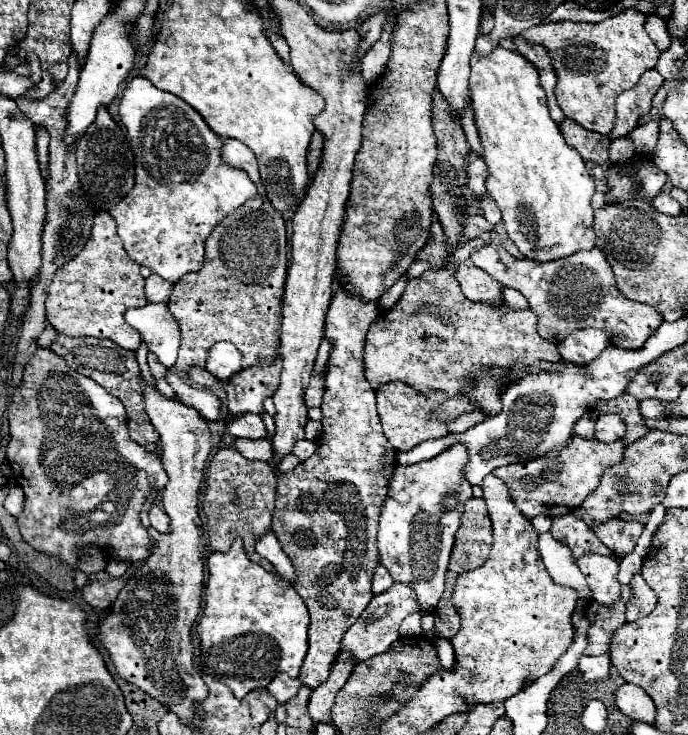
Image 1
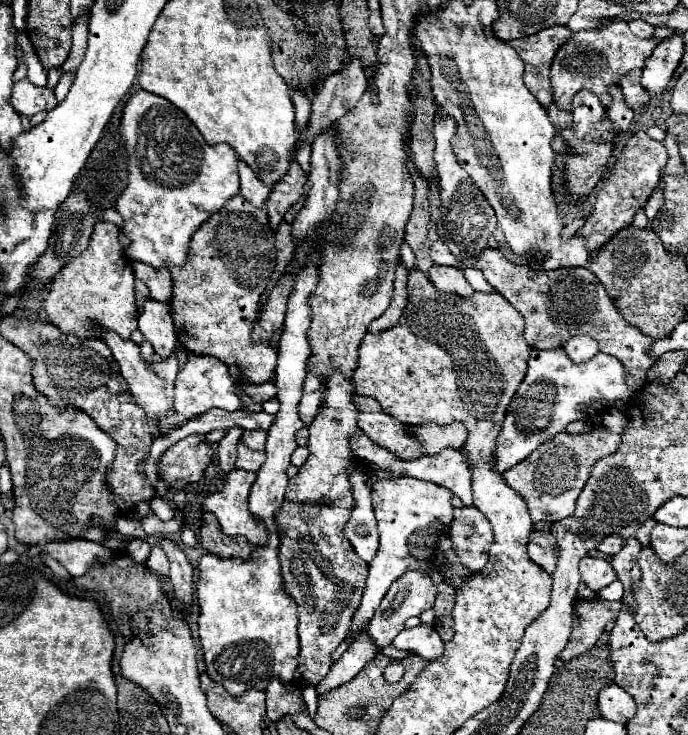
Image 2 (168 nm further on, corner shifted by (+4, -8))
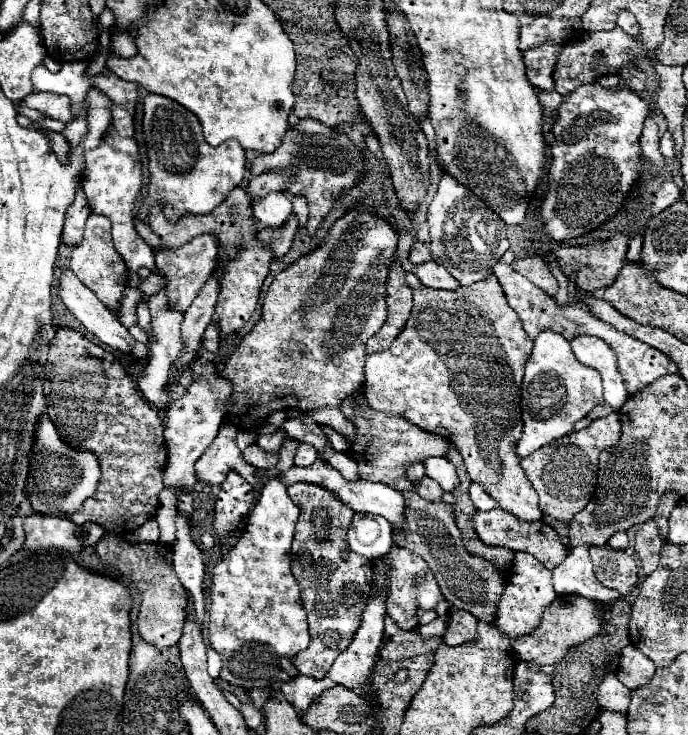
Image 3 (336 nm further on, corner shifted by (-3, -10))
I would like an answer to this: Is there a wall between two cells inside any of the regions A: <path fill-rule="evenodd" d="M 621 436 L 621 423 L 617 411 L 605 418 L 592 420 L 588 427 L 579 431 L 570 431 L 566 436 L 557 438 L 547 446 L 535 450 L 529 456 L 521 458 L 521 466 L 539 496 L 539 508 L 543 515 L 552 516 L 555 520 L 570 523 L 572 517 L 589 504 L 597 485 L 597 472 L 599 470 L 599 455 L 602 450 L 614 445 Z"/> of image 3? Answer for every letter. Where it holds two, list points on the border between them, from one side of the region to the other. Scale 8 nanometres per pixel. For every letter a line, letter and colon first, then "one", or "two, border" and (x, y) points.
A: one

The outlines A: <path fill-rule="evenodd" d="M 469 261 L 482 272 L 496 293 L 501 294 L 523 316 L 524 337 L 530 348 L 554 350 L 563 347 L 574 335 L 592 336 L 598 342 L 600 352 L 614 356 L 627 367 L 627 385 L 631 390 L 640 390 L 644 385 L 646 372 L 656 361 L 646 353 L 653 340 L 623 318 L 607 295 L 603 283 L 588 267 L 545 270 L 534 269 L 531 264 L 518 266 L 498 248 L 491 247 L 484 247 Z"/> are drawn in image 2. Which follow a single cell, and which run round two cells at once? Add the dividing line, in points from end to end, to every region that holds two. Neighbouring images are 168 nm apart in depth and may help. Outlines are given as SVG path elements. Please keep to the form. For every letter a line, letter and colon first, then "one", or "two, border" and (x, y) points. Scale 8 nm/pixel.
A: one

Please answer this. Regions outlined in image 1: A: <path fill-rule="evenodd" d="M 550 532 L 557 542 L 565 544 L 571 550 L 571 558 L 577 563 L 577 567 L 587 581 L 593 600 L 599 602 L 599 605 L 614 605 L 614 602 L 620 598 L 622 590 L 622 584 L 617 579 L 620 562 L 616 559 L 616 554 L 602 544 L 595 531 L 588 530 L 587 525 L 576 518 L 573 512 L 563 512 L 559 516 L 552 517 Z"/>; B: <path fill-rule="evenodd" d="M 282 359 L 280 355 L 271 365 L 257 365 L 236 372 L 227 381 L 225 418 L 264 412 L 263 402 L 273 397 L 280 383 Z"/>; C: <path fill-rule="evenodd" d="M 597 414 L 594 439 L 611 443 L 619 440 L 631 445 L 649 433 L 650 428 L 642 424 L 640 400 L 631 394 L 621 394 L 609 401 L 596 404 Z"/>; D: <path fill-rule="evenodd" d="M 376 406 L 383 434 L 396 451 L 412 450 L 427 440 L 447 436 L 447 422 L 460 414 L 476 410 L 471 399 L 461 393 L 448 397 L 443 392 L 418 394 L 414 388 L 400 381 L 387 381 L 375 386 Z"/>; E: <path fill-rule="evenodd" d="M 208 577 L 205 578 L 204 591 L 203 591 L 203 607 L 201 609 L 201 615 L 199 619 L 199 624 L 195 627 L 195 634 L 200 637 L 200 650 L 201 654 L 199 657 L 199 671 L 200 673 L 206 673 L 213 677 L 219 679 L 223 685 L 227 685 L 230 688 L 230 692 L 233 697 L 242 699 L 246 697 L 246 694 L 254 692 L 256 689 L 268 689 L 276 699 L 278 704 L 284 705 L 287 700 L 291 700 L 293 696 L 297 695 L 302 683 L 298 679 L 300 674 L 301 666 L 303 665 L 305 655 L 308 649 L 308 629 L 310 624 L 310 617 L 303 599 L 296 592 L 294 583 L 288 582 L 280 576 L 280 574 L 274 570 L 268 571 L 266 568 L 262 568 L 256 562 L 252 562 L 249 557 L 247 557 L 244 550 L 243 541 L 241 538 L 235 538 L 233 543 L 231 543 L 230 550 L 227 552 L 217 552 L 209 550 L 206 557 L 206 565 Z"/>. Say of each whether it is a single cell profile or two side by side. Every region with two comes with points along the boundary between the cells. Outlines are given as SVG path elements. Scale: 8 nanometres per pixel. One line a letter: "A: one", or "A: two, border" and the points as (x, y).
A: two, border (615, 557), (588, 552), (584, 553), (577, 562)
B: one
C: two, border (597, 414), (616, 413), (623, 420), (625, 426), (622, 439)
D: one
E: two, border (297, 678), (290, 677), (285, 672), (280, 672), (267, 687)

